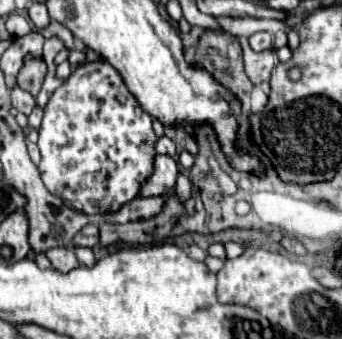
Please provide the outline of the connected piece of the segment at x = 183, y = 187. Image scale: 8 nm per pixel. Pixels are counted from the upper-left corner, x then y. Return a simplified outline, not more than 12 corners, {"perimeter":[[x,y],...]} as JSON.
{"perimeter":[[179,175],[175,193],[181,201],[191,195],[191,181]]}

